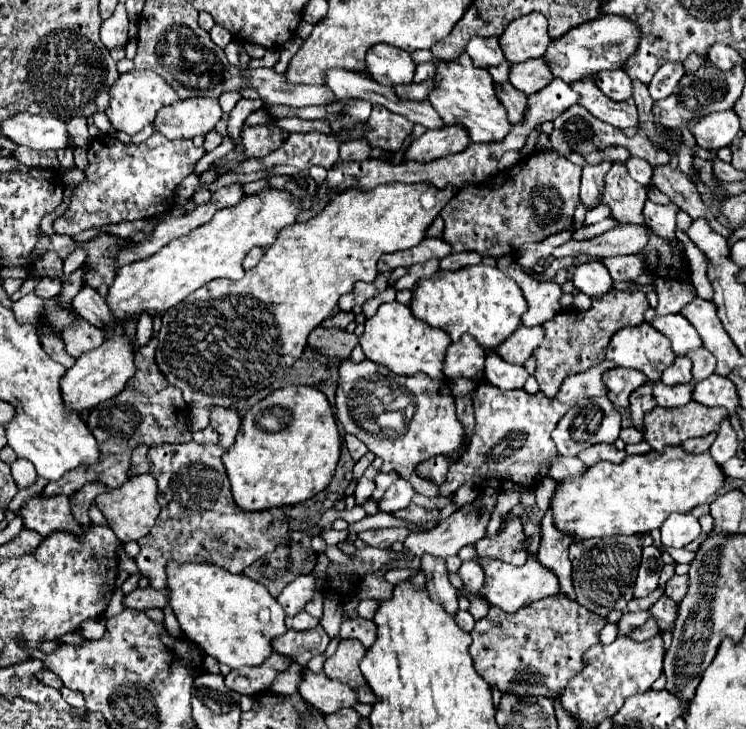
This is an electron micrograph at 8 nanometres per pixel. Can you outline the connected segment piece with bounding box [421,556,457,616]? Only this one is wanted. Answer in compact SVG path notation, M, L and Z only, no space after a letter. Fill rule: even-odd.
M421 558L421 570L427 576L427 592L435 602L441 602L445 612L451 616L457 612L457 590L451 586L447 578L447 568L443 558Z

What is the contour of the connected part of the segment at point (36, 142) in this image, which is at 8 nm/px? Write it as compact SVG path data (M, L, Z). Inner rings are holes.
M17 114L1 124L3 134L13 138L19 146L33 150L61 150L73 148L73 138L67 132L67 122L53 116Z

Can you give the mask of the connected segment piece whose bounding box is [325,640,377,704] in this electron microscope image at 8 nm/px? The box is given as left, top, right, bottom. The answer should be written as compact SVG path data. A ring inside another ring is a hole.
M341 640L337 652L325 660L325 674L329 678L341 680L343 684L349 684L353 690L357 690L359 702L375 704L377 696L373 694L373 690L369 688L369 684L365 682L365 678L359 670L359 662L363 660L365 654L367 654L367 648L361 642Z

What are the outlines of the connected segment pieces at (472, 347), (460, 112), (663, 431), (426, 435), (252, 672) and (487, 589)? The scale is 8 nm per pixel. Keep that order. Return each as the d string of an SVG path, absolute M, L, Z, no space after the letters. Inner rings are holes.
M463 334L459 342L453 342L445 354L445 376L447 378L477 378L485 370L485 348L471 336Z
M463 54L457 62L445 64L437 62L435 90L429 94L429 102L443 118L445 124L461 124L469 128L471 142L499 142L511 132L511 122L507 118L505 106L497 98L495 82L485 68L473 66L469 54Z
M691 400L689 404L679 406L679 408L661 408L661 406L655 406L651 412L645 414L643 436L645 436L645 442L655 452L663 452L665 446L677 446L677 444L683 444L685 440L689 440L693 436L705 436L709 432L717 432L719 422L723 418L727 418L727 416L729 416L727 410L703 406L703 404L697 404L695 400Z
M343 360L339 366L339 386L337 386L337 418L341 420L345 432L357 436L373 454L383 458L381 472L395 470L399 476L409 478L413 482L413 488L421 494L421 480L413 474L415 464L429 460L437 454L451 454L453 450L461 448L461 442L465 440L465 434L461 432L461 424L455 416L455 398L449 390L449 384L445 380L433 380L427 374L417 376L399 376L387 370L385 366L363 360L361 364L353 364L351 360ZM411 394L415 402L415 416L407 426L407 432L403 436L391 438L385 436L383 430L379 430L375 418L385 412L385 406L393 402L397 396Z
M271 654L261 666L255 668L241 668L231 670L225 676L227 688L239 692L239 694L257 694L261 690L269 690L273 680L285 672L293 664L293 658L287 658L283 654Z
M529 556L527 562L523 566L519 566L519 568L509 566L505 562L489 560L489 558L479 560L479 564L485 570L485 586L483 586L483 590L479 594L491 606L499 606L505 612L515 612L521 606L527 606L527 604L531 604L535 600L541 600L545 596L553 596L553 594L559 592L559 580L557 580L557 576L549 568L545 568L535 556Z

